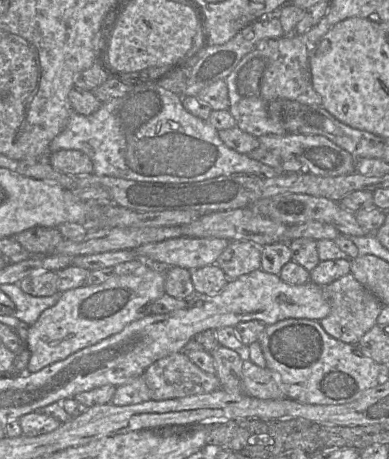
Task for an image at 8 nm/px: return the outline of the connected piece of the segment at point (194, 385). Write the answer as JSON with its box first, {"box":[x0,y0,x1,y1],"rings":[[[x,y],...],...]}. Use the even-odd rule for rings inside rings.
{"box":[142,353,221,400],"rings":[[[186,353],[171,354],[144,371],[142,376],[149,388],[151,400],[183,398],[221,389],[216,374],[201,370]]]}

